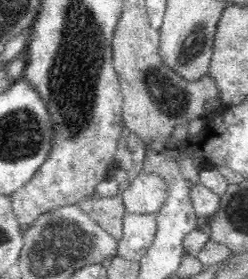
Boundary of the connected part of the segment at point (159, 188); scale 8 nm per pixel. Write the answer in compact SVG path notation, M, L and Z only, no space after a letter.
M141 170L129 184L123 193L123 204L128 213L157 215L169 197L164 178L152 172Z

